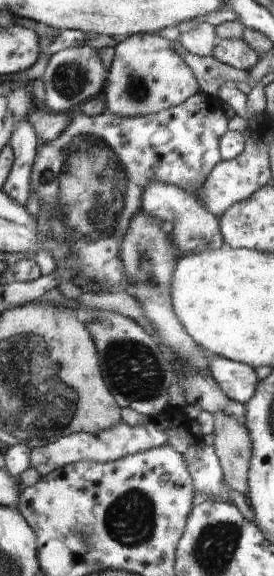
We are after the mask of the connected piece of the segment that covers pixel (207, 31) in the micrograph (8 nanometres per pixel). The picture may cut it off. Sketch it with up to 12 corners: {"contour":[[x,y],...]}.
{"contour":[[207,22],[181,27],[181,50],[207,57],[218,42]]}

